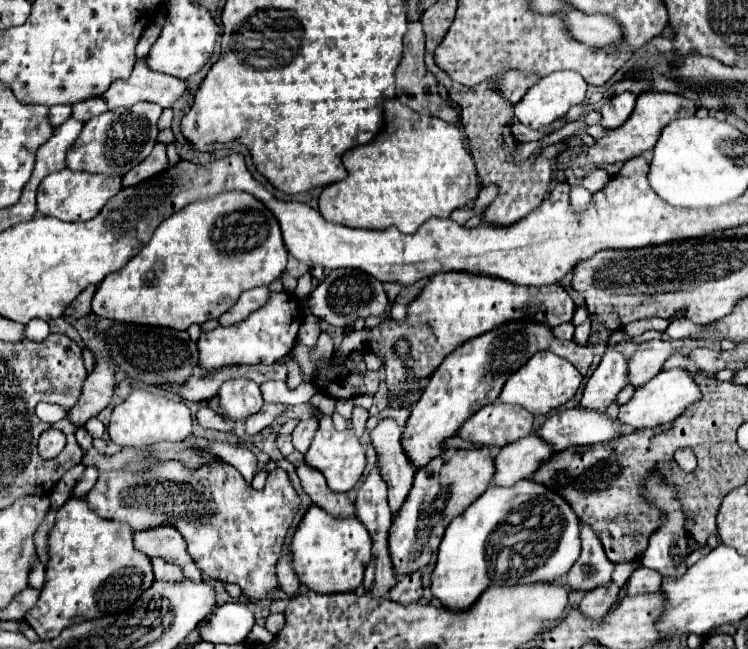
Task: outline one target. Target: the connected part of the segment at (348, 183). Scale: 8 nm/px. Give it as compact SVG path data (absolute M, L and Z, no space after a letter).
M398 99L384 103L384 129L368 145L352 147L342 155L348 171L344 181L326 185L318 197L320 213L326 221L356 229L398 227L402 233L414 233L430 217L450 217L454 209L466 207L478 197L478 173L470 153L464 147L462 133L456 125L434 115L420 115Z

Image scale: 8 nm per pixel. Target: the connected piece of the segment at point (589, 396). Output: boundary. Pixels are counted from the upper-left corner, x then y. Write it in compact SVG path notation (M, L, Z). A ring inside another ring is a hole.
M610 347L598 369L588 379L582 399L578 401L580 409L586 411L598 411L604 413L606 407L616 399L622 387L628 385L626 377L626 357L616 351L616 347Z

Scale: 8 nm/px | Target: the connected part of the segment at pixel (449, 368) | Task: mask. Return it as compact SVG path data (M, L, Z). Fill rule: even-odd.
M524 321L498 327L496 331L470 339L456 351L452 351L430 377L420 399L412 405L410 417L402 431L402 449L406 457L414 463L414 467L424 467L436 455L440 455L444 451L444 441L454 437L464 425L464 421L478 409L482 409L488 403L496 403L508 377L516 373L536 351L544 349L570 361L574 367L578 367L582 375L588 373L594 359L592 345L576 347L574 341L556 339L550 327Z

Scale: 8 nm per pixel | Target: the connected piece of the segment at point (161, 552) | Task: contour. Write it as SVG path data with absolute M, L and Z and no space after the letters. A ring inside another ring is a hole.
M172 525L150 527L144 531L134 531L134 547L148 557L162 557L168 563L186 565L192 557L186 551L182 533Z

